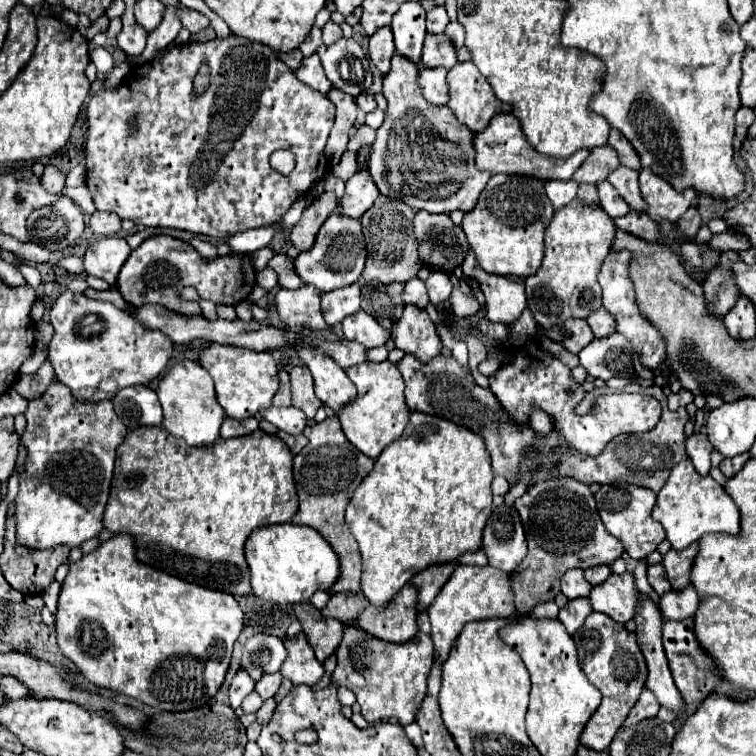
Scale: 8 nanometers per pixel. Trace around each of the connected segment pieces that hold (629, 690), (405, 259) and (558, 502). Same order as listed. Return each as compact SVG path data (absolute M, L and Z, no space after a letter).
M592 613L572 637L576 641L578 659L584 673L588 675L590 683L602 691L602 703L590 717L580 741L584 747L604 751L612 743L614 735L622 727L624 719L628 717L630 709L634 707L644 689L644 679L648 673L646 661L638 647L636 633L628 631L622 623L616 623L604 613Z
M380 195L374 201L374 205L360 217L362 233L368 245L368 259L362 273L364 281L370 283L372 279L378 279L382 283L392 283L392 281L406 283L408 279L418 275L418 271L422 269L422 259L418 257L418 239L412 227L414 215L416 209L406 205L402 199Z
M552 477L540 481L514 503L524 523L528 555L512 571L516 611L526 615L538 603L552 601L560 593L560 579L568 569L596 567L622 557L624 545L606 531L590 487L572 477Z

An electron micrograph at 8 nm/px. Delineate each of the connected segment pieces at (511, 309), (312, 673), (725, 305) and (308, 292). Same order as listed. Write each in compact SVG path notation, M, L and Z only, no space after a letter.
M468 249L462 271L468 279L476 279L486 297L486 317L490 321L512 323L526 309L524 281L512 281L502 275L490 275L478 267L472 249Z
M298 633L292 639L284 639L288 657L280 673L294 685L316 685L324 675L324 665L316 659L306 635Z
M722 253L720 263L710 271L710 275L704 281L704 295L708 299L708 307L714 315L724 317L730 307L734 307L738 299L738 287L734 283L732 265L740 261L738 253Z
M302 285L300 289L280 289L276 293L278 315L288 331L302 335L302 331L328 329L322 319L320 291L312 285Z

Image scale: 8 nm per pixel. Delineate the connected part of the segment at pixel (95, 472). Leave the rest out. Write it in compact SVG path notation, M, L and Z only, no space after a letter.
M54 381L38 399L28 401L26 429L20 437L26 447L24 471L18 475L20 491L14 501L16 537L30 549L52 549L58 545L76 547L86 539L96 537L104 529L104 509L110 497L114 475L116 447L126 437L126 425L118 419L110 401L82 403L76 401L64 383Z

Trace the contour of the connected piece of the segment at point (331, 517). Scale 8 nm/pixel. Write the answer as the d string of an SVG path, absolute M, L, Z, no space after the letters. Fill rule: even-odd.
M326 417L322 423L304 429L308 437L308 445L294 455L294 477L300 499L300 509L294 515L292 523L310 525L324 535L324 539L334 547L342 563L340 581L330 589L330 593L338 591L360 591L360 575L362 575L362 555L358 551L358 543L350 533L348 523L344 521L346 505L350 503L356 487L364 481L364 477L372 471L374 461L358 451L344 435L338 417Z

